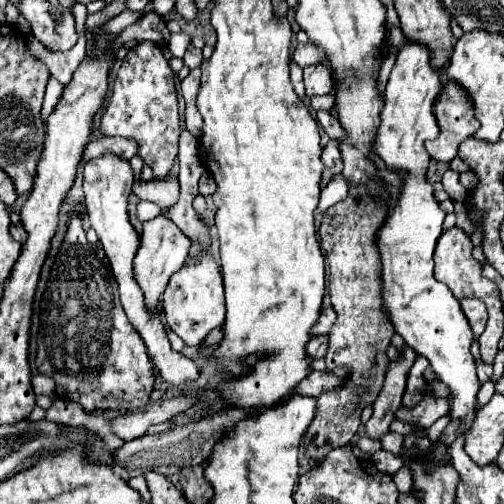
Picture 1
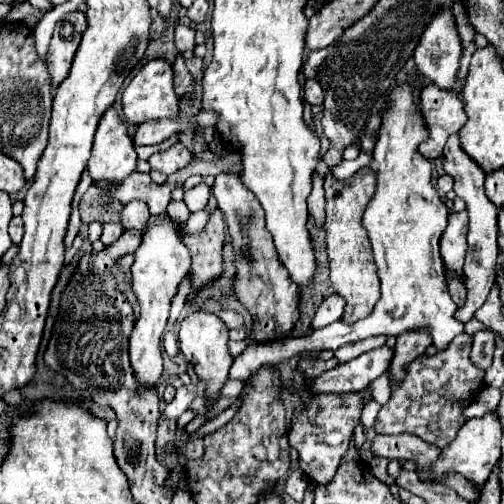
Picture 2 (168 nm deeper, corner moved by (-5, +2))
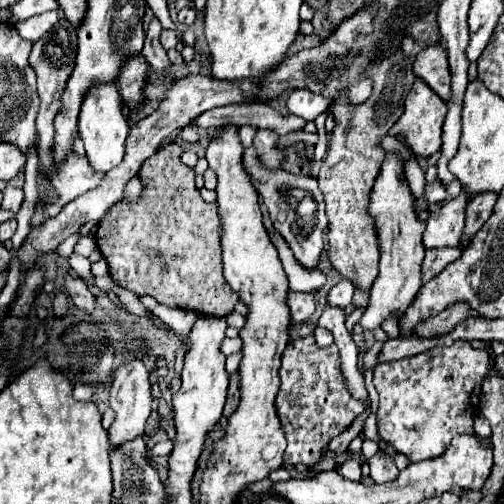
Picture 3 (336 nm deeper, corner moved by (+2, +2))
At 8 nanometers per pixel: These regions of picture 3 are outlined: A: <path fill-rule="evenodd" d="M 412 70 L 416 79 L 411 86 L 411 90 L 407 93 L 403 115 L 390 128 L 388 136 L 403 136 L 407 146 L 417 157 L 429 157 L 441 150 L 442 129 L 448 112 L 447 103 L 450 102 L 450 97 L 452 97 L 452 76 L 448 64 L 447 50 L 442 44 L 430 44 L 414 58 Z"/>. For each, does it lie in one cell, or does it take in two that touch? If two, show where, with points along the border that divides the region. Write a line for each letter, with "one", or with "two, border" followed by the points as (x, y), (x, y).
A: two, border (416, 77), (420, 77), (446, 103)

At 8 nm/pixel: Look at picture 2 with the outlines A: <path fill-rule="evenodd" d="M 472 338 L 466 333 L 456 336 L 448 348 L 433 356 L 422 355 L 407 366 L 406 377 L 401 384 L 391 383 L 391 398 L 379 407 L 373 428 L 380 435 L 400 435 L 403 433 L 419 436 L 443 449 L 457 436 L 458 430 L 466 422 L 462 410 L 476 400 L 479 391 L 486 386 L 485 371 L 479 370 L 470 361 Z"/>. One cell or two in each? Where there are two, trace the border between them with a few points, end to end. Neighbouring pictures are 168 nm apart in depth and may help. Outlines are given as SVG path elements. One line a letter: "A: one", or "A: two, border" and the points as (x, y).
A: one

